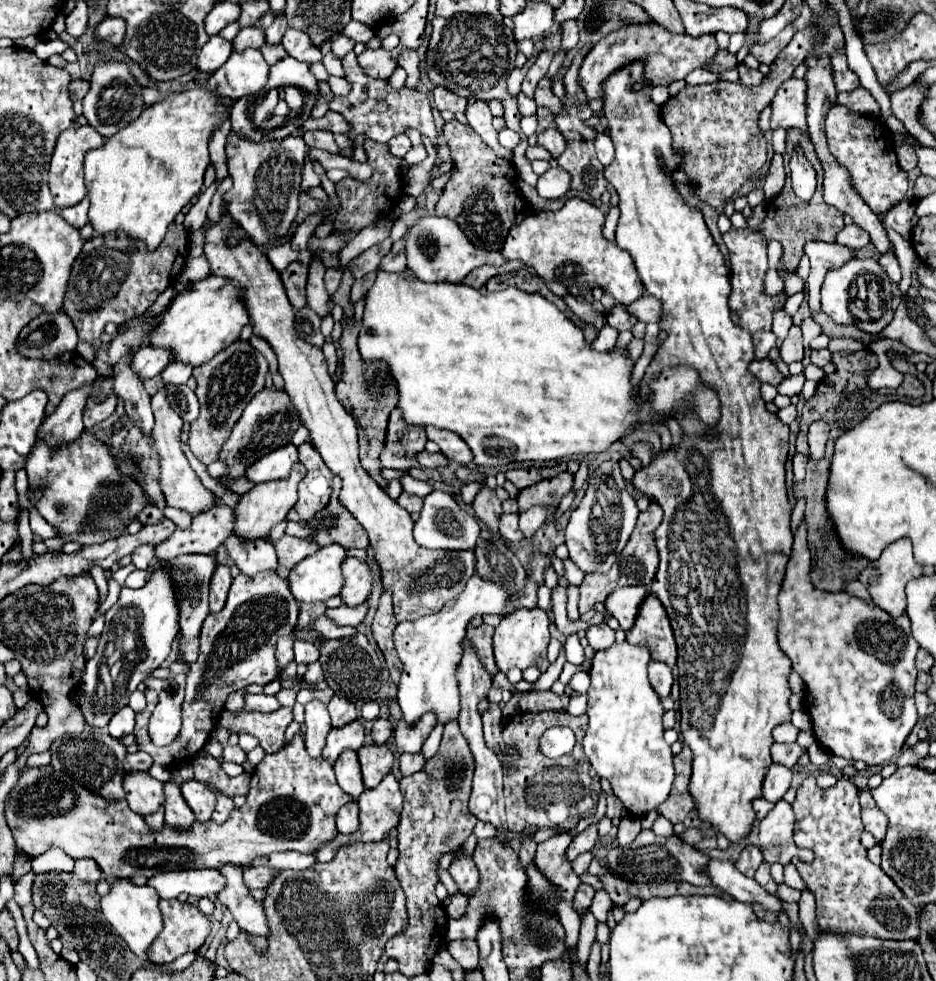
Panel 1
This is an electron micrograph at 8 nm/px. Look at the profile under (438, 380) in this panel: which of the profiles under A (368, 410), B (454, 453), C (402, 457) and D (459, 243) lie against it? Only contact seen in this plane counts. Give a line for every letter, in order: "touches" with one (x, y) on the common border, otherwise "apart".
A: touches (378, 359)
B: touches (457, 435)
C: touches (406, 421)
D: touches (437, 282)

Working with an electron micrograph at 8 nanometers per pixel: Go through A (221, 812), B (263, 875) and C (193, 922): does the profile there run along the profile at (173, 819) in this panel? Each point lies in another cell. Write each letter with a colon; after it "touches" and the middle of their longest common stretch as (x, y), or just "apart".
A: apart
B: apart
C: apart

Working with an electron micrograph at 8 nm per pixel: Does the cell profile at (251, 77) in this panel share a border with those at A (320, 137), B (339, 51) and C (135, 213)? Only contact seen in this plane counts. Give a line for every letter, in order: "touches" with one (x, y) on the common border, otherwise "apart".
A: apart
B: apart
C: touches (214, 91)

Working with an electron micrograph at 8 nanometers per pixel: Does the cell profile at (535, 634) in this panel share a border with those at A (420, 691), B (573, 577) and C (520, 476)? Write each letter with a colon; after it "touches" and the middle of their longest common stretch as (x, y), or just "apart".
A: touches (518, 609)
B: apart
C: apart

